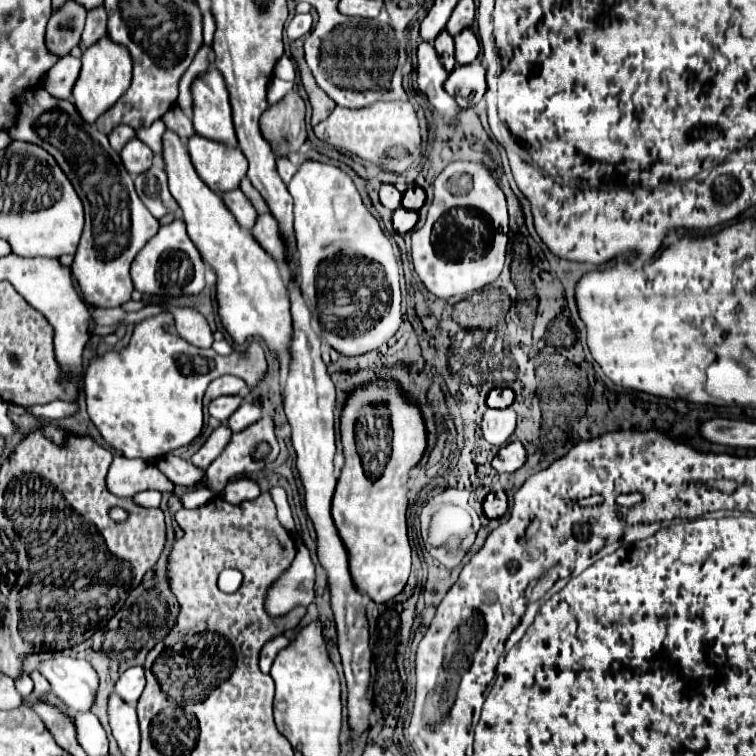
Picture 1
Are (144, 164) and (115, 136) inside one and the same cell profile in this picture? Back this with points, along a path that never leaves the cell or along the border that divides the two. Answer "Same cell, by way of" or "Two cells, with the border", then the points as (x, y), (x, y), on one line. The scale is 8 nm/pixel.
Two cells, with the border (120, 153), (124, 149), (124, 146), (128, 144), (130, 140), (133, 140), (137, 137)

